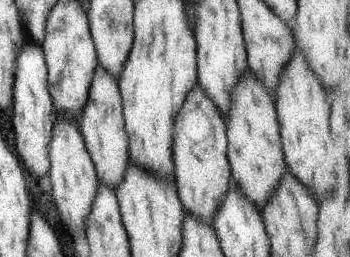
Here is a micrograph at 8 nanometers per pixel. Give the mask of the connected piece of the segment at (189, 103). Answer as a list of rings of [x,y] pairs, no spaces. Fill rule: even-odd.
[[[195,84],[186,94],[172,125],[172,162],[178,200],[183,212],[212,227],[212,216],[228,190],[231,179],[226,156],[225,124],[218,108]]]

